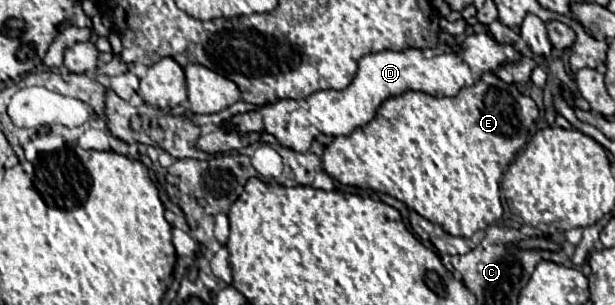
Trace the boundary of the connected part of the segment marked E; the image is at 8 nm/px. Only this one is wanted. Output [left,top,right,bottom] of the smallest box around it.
[323,73,539,237]

